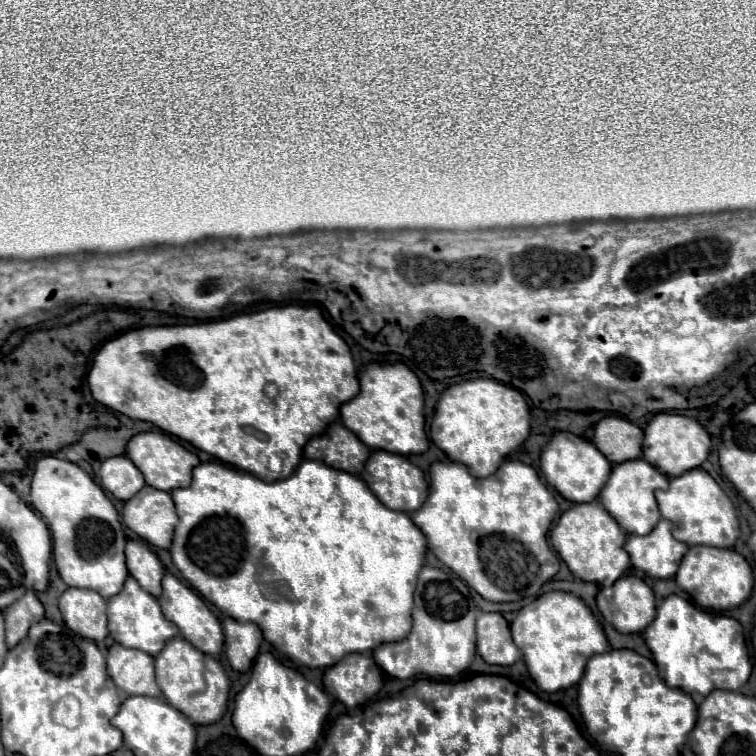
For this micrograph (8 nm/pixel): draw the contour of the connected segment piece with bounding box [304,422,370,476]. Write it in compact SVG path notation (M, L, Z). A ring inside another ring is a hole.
M334 422L326 434L316 436L306 444L304 456L308 460L322 460L332 468L340 468L358 476L364 470L364 462L368 460L370 450L358 440L354 432L344 428L340 422Z

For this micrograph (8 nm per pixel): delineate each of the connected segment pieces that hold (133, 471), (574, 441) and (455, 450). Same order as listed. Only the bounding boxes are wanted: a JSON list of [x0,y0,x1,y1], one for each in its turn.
[[100,456,146,500],[540,432,612,502],[430,378,530,476]]

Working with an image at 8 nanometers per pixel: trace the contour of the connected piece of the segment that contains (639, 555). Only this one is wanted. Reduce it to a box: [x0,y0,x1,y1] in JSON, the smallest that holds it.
[624,520,688,580]

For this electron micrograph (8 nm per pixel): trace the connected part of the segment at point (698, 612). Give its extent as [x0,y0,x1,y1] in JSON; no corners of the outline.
[644,596,752,696]

